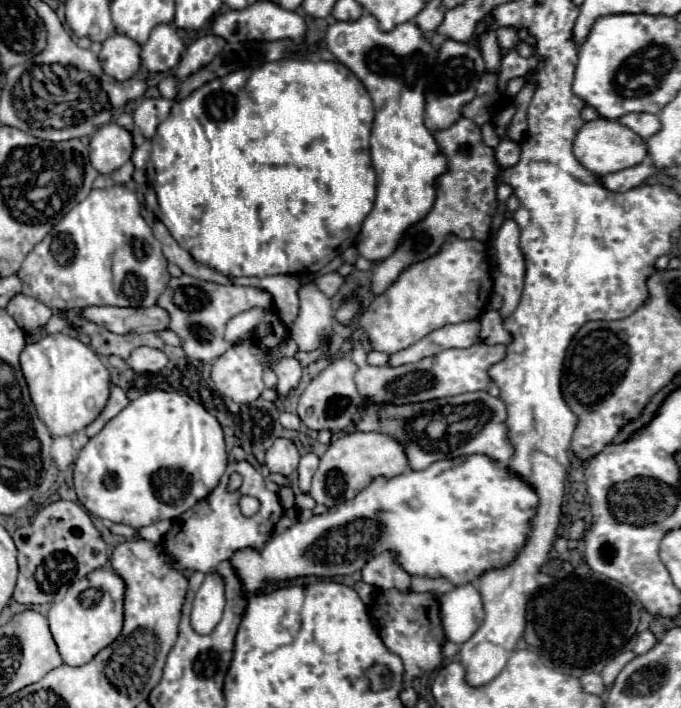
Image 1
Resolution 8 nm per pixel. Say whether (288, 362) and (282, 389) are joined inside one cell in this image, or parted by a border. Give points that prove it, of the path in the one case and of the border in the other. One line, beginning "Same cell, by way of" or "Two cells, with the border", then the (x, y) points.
Same cell, by way of (288, 376)

